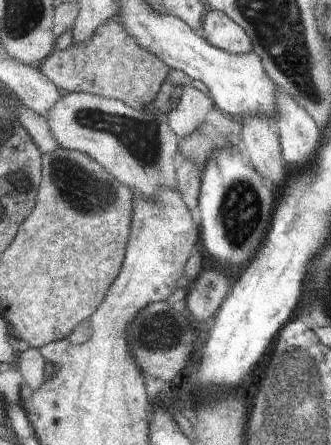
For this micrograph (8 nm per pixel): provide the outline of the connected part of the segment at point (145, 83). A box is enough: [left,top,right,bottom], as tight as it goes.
[38,20,170,109]

